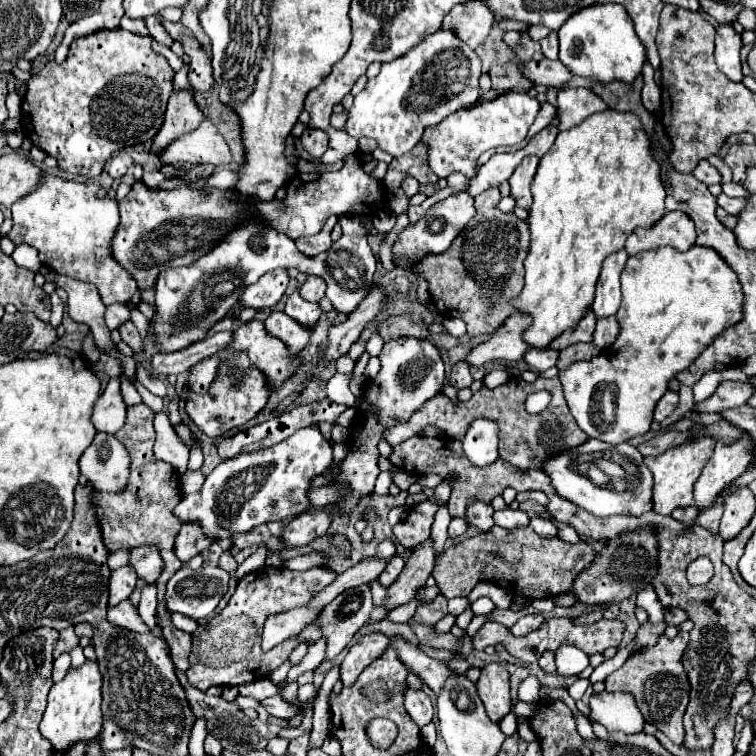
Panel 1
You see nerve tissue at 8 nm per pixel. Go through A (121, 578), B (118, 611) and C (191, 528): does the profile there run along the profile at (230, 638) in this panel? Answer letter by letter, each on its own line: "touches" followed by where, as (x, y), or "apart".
A: apart
B: apart
C: apart

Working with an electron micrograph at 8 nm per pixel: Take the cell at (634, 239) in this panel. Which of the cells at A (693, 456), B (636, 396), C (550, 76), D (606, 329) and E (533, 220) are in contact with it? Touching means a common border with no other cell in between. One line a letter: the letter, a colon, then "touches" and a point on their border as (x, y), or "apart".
A: apart
B: touches (663, 245)
C: apart
D: apart
E: touches (642, 227)

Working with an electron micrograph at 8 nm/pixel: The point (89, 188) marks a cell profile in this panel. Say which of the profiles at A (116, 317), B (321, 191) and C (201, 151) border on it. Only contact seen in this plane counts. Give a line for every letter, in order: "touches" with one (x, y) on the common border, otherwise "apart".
A: touches (115, 303)
B: touches (112, 250)
C: apart

